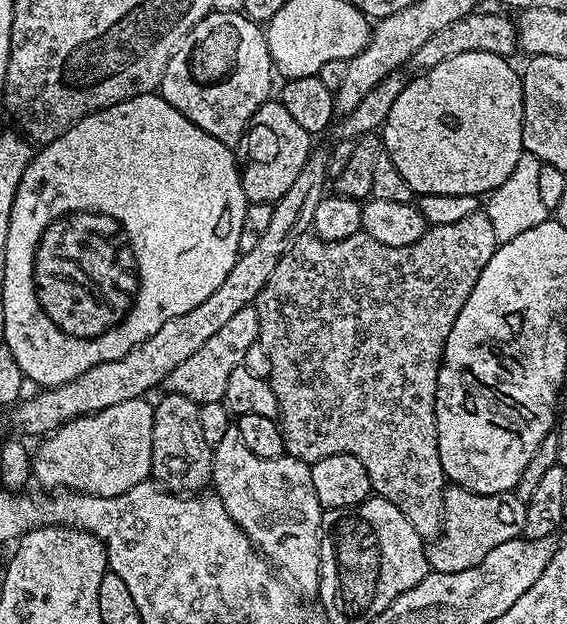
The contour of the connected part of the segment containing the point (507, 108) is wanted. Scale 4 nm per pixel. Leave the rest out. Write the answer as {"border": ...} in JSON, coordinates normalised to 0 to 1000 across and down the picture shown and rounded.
{"border":[[[825,82],[822,88],[802,88],[797,95],[783,95],[783,101],[769,101],[769,107],[739,115],[737,125],[725,128],[720,139],[713,146],[705,146],[705,152],[698,152],[698,165],[691,165],[691,178],[684,196],[684,208],[688,207],[688,226],[679,234],[679,245],[691,255],[691,261],[698,261],[698,274],[705,274],[705,280],[713,280],[713,287],[720,292],[720,300],[727,300],[727,306],[734,313],[760,309],[762,313],[861,313],[875,300],[882,300],[882,293],[889,293],[889,287],[896,287],[896,280],[903,280],[903,268],[910,268],[910,261],[921,256],[921,125],[915,112],[899,106],[901,99],[891,91],[875,88],[873,85],[855,85],[854,82]]]}

